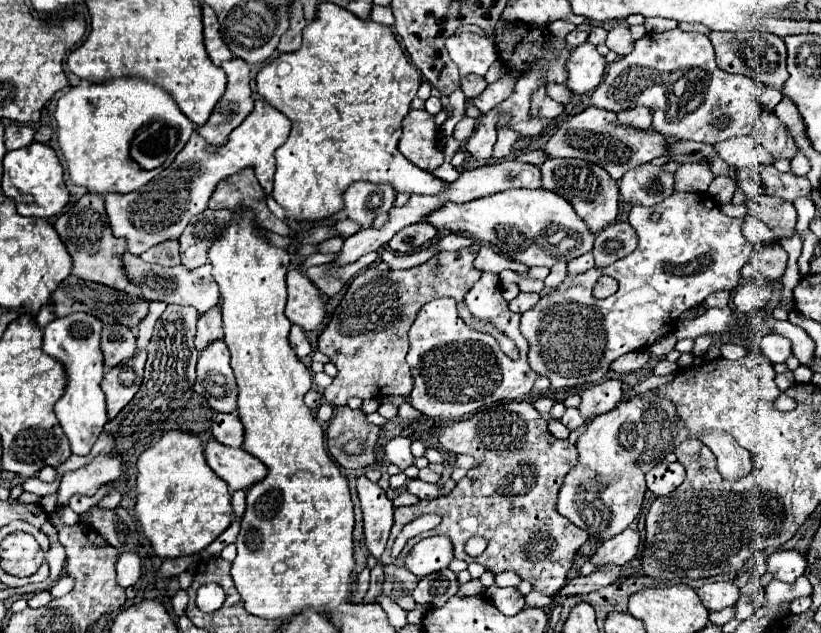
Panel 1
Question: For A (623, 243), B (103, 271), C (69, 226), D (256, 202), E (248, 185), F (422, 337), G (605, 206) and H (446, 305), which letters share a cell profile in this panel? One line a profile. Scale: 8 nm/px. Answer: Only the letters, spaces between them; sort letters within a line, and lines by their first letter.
A
B C
D E
F H
G

